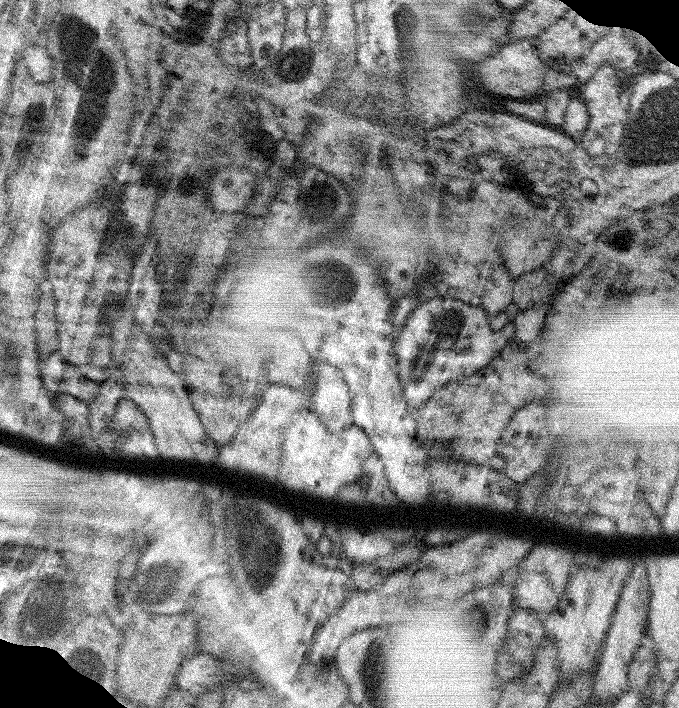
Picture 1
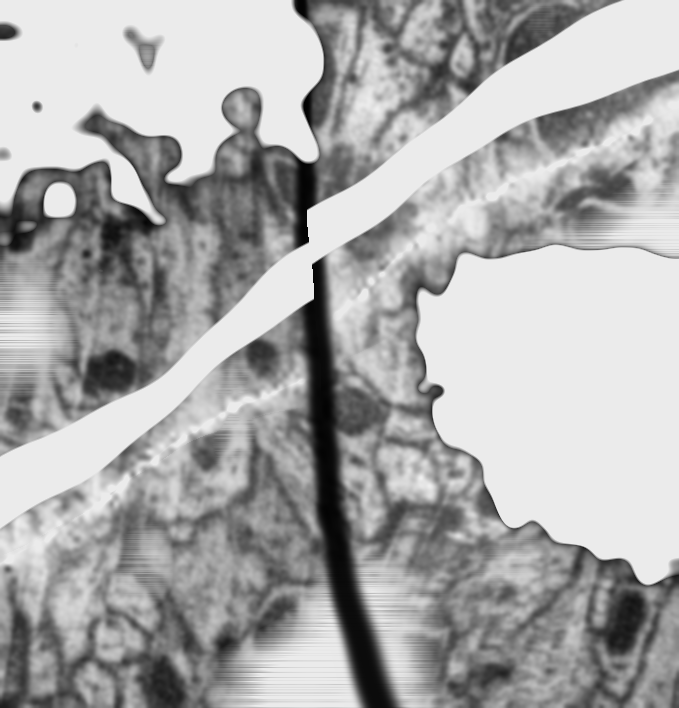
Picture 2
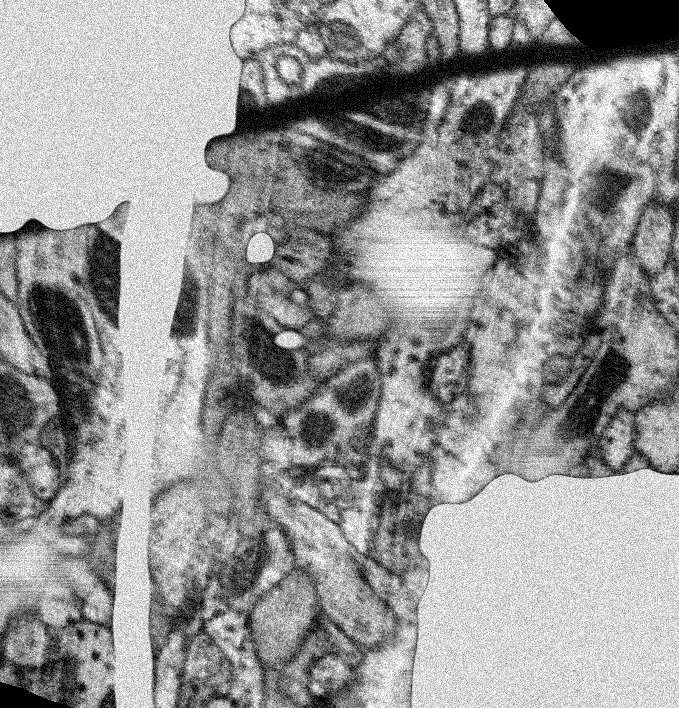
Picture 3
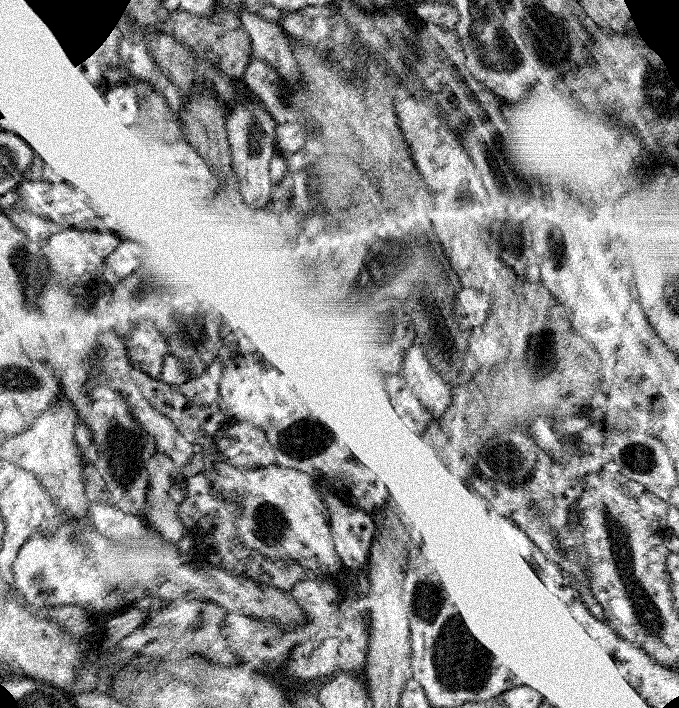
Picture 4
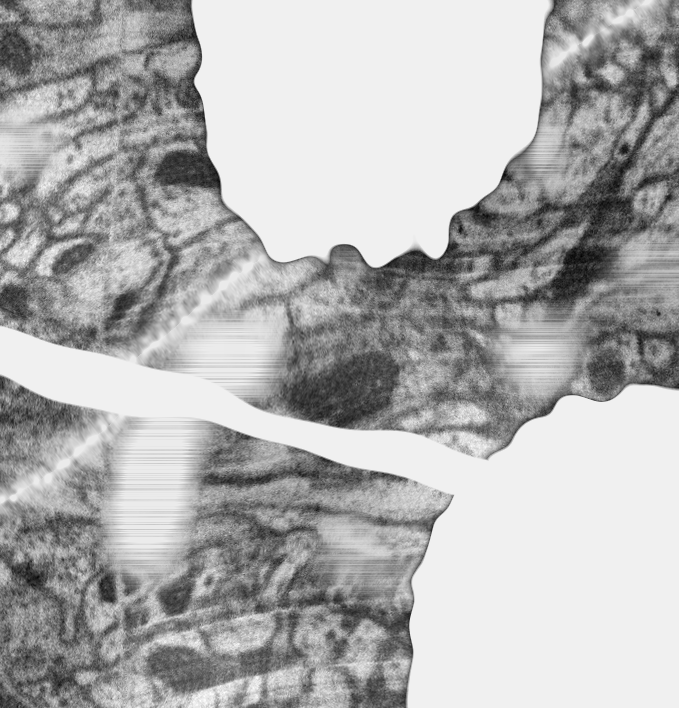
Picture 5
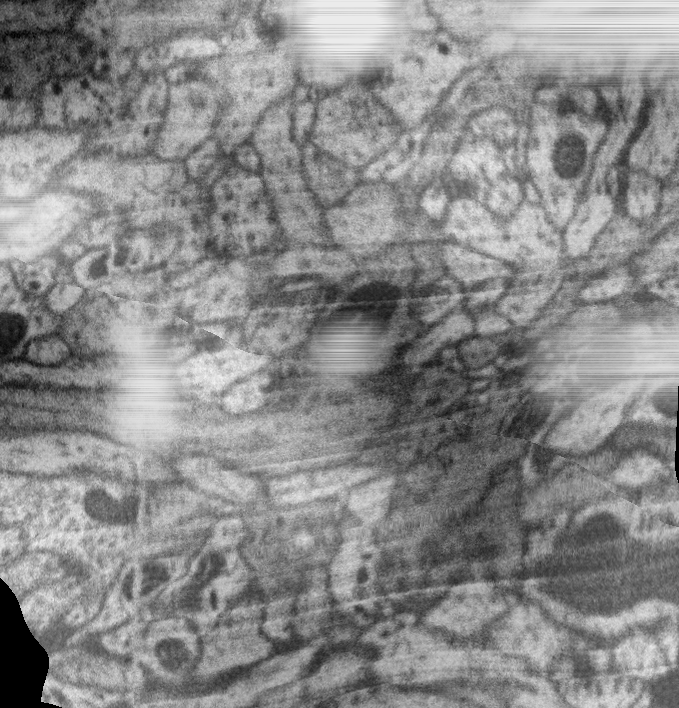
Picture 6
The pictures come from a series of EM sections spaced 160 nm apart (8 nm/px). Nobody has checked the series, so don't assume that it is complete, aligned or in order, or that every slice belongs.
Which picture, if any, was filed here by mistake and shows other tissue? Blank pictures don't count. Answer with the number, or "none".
none

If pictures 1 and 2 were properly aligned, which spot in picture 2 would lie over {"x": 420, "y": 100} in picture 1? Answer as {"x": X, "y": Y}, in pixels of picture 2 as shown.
{"x": 337, "y": 86}

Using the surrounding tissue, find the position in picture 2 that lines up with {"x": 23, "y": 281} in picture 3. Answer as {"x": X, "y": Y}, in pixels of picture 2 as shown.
{"x": 83, "y": 331}

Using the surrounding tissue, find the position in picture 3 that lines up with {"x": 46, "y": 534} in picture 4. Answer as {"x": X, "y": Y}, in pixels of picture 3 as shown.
{"x": 666, "y": 441}

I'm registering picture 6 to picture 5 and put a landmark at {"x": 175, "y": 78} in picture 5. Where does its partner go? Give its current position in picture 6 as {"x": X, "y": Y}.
{"x": 176, "y": 82}

